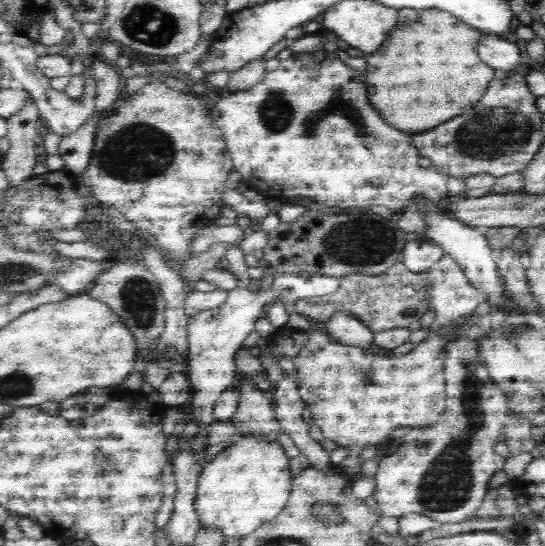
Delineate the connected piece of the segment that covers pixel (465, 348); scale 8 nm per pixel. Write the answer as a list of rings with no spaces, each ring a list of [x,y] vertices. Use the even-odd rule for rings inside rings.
[[[466,334],[452,344],[448,344],[446,350],[446,364],[444,364],[444,375],[446,375],[446,408],[434,426],[426,428],[410,429],[404,436],[393,441],[379,460],[375,484],[377,491],[376,511],[397,519],[403,514],[420,514],[429,516],[440,524],[458,524],[468,522],[476,514],[484,496],[489,491],[489,480],[496,471],[503,470],[506,464],[506,456],[497,455],[494,445],[497,437],[505,430],[504,422],[507,404],[504,393],[488,380],[487,368],[477,358],[475,352],[474,334]]]

